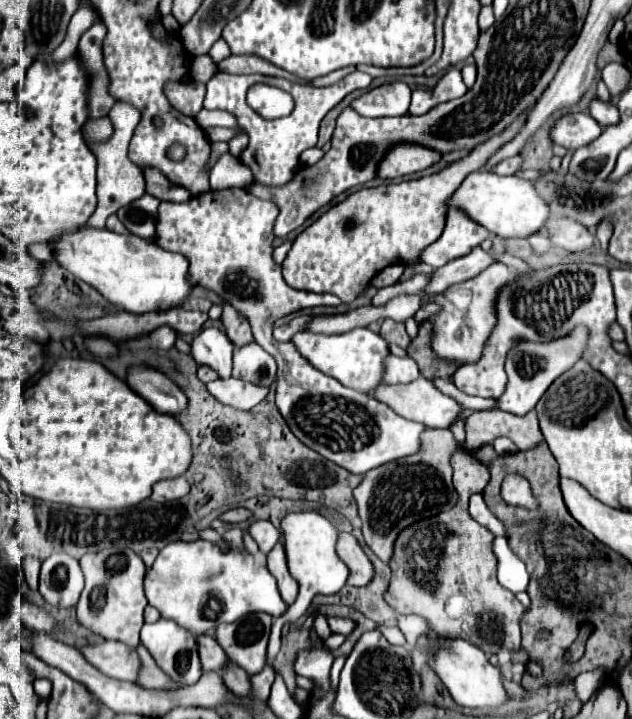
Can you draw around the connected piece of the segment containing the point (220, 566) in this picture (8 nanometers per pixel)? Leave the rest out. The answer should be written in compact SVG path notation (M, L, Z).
M230 526L223 533L223 539L231 547L229 551L221 551L214 543L202 539L169 543L159 551L145 575L143 589L149 605L153 605L161 617L175 621L183 629L187 627L193 635L207 633L219 623L233 623L247 613L263 611L279 617L287 611L287 603L283 603L277 591L275 577L245 551L243 530Z

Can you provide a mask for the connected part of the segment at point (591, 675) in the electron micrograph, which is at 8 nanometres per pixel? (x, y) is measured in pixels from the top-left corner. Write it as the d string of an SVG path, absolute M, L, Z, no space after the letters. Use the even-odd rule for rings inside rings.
M595 669L595 671L587 671L587 673L581 673L577 679L575 679L575 691L579 695L579 699L585 703L599 687L601 687L601 681L605 677L605 671L603 669Z

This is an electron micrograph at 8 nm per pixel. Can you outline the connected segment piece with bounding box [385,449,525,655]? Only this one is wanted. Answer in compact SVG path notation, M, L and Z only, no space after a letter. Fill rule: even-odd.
M461 449L451 455L451 467L459 501L453 509L421 519L399 533L389 561L391 581L385 601L397 613L419 615L433 631L459 635L487 655L499 653L503 647L519 651L519 621L525 607L511 591L495 583L495 555L489 551L493 533L473 521L467 511L469 497L489 483L489 471Z

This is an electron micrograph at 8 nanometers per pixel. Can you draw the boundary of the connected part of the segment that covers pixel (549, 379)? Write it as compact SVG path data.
M575 327L571 335L565 335L563 339L553 339L545 343L535 343L535 341L517 341L505 359L505 373L507 373L507 385L505 393L497 399L495 409L513 413L513 415L525 415L535 407L535 403L541 399L541 395L547 391L547 387L567 369L577 363L587 347L589 331L587 327Z

